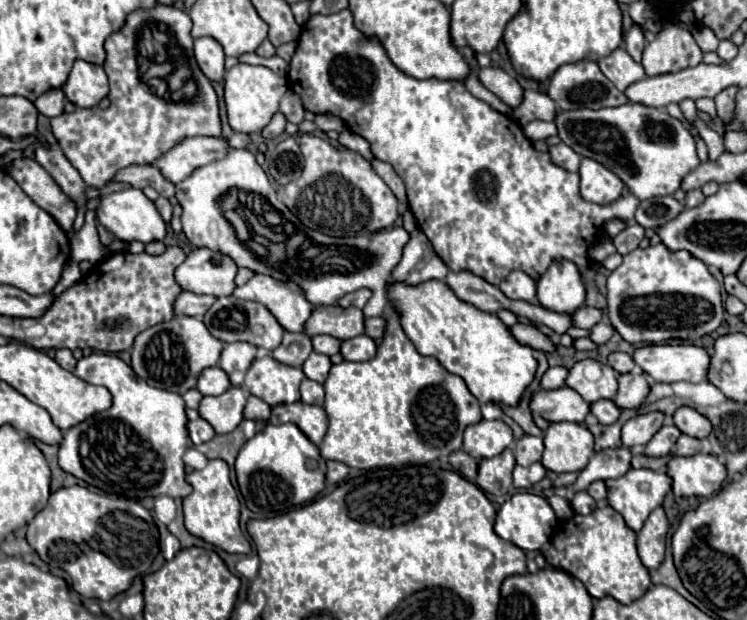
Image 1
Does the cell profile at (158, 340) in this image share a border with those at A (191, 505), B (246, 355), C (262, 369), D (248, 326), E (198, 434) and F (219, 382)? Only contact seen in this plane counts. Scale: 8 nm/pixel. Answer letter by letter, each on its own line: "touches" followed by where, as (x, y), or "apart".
A: apart
B: touches (220, 353)
C: apart
D: touches (211, 332)
E: apart
F: touches (202, 371)

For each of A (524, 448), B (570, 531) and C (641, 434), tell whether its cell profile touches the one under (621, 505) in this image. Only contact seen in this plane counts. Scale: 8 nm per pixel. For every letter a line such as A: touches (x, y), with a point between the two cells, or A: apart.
A: apart
B: touches (622, 516)
C: apart

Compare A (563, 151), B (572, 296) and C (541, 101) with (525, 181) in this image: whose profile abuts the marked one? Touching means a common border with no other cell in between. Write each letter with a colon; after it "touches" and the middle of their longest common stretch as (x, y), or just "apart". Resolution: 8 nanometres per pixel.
A: touches (559, 165)
B: touches (560, 259)
C: touches (516, 121)

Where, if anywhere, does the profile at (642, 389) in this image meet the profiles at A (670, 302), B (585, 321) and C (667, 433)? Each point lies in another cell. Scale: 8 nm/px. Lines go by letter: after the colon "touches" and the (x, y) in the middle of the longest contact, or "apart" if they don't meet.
A: apart
B: apart
C: apart

